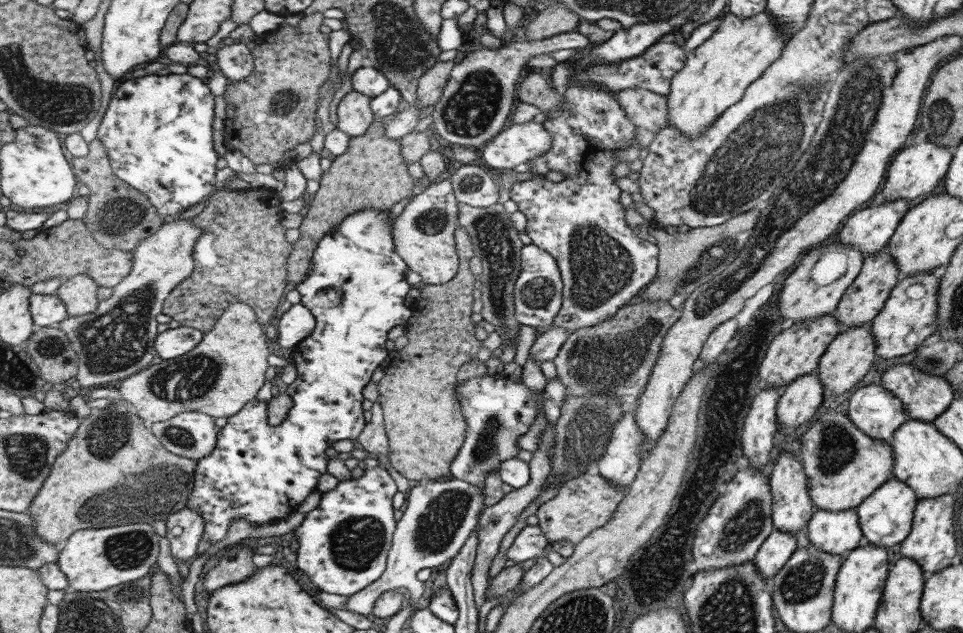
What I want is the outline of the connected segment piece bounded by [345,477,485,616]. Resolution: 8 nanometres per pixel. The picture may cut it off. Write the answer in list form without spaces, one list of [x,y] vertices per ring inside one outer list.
[[[455,477],[435,479],[434,481],[413,483],[408,489],[407,502],[402,509],[402,516],[397,520],[393,534],[389,553],[386,557],[385,570],[382,575],[369,586],[362,588],[359,592],[352,594],[345,603],[345,610],[356,612],[367,616],[374,605],[374,600],[386,590],[405,588],[407,595],[416,601],[423,592],[423,584],[417,580],[415,573],[421,568],[435,568],[445,564],[457,555],[463,547],[463,543],[469,538],[471,532],[476,528],[480,510],[484,509],[484,493],[468,482]]]

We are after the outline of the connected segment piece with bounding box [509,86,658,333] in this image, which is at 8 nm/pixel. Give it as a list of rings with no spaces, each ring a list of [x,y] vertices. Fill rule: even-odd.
[[[567,87],[562,91],[562,98],[564,98],[564,103],[560,109],[553,109],[552,111],[547,111],[547,119],[542,122],[543,128],[550,134],[551,144],[550,147],[541,155],[532,158],[526,163],[529,165],[529,172],[534,172],[535,175],[531,179],[517,181],[513,183],[510,187],[510,199],[516,204],[517,211],[522,212],[526,218],[526,225],[524,231],[531,240],[531,244],[542,248],[545,252],[548,252],[556,262],[560,273],[560,280],[562,281],[562,296],[561,296],[561,308],[553,322],[551,322],[550,327],[562,326],[567,328],[567,332],[571,333],[577,328],[587,328],[588,326],[593,326],[598,322],[605,319],[609,319],[611,316],[615,315],[622,307],[632,303],[639,296],[639,292],[643,290],[643,287],[647,287],[655,274],[657,273],[657,263],[658,263],[658,248],[657,245],[653,245],[648,241],[644,241],[638,238],[637,235],[632,233],[632,228],[627,226],[625,220],[623,219],[623,214],[625,214],[625,209],[619,201],[620,190],[615,184],[616,177],[613,176],[611,171],[613,166],[618,163],[619,158],[617,154],[621,152],[624,148],[627,148],[632,144],[632,140],[636,135],[635,127],[631,124],[631,121],[625,116],[624,110],[618,105],[618,100],[612,92],[601,91],[600,89],[590,88],[590,87]],[[546,172],[561,172],[564,178],[559,182],[551,182],[546,180],[542,174]]]

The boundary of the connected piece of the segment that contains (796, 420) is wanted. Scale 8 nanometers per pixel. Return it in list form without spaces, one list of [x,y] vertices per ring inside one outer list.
[[[816,371],[792,380],[781,391],[775,406],[775,418],[783,430],[797,428],[807,422],[823,402],[822,384]]]

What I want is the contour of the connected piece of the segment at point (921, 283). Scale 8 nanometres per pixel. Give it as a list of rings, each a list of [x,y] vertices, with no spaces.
[[[938,268],[898,280],[889,292],[881,311],[869,322],[877,358],[903,356],[915,350],[925,338],[936,332],[935,315],[937,315],[937,300],[939,300],[937,288],[939,288],[939,280],[943,272],[943,268]]]

